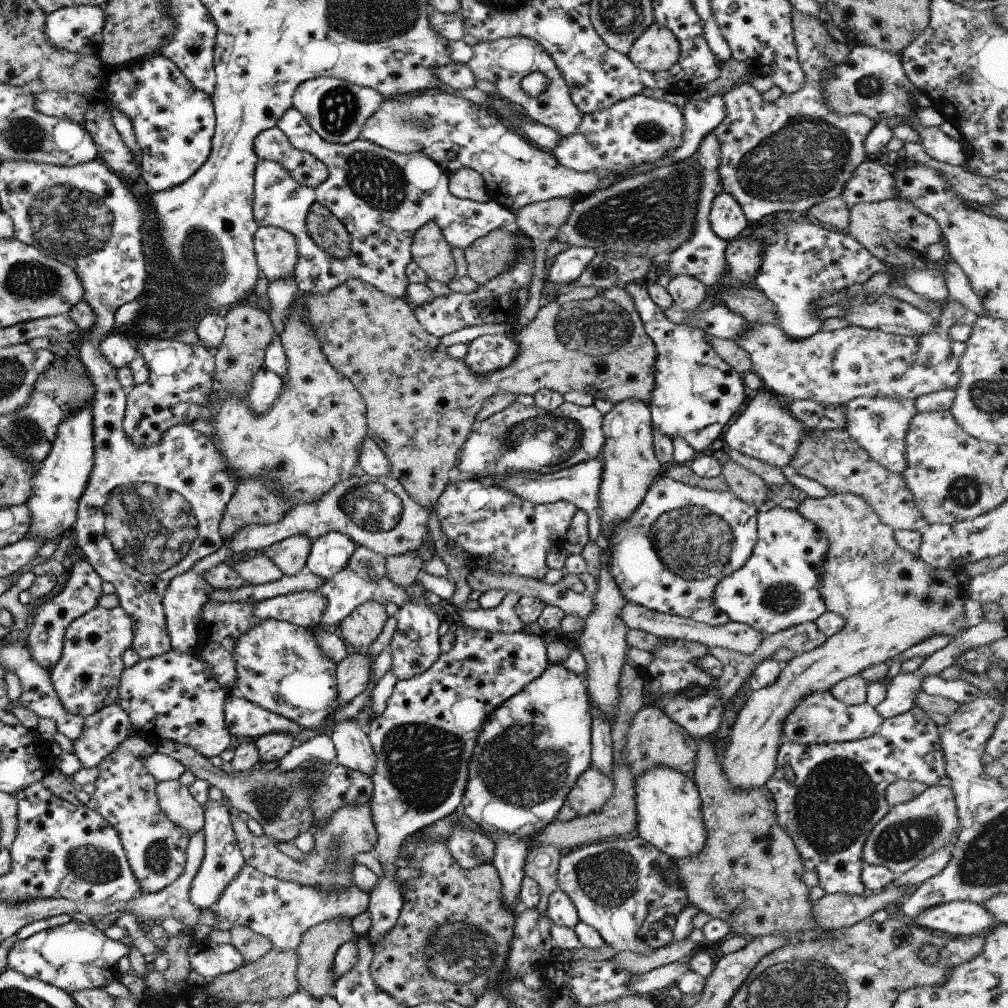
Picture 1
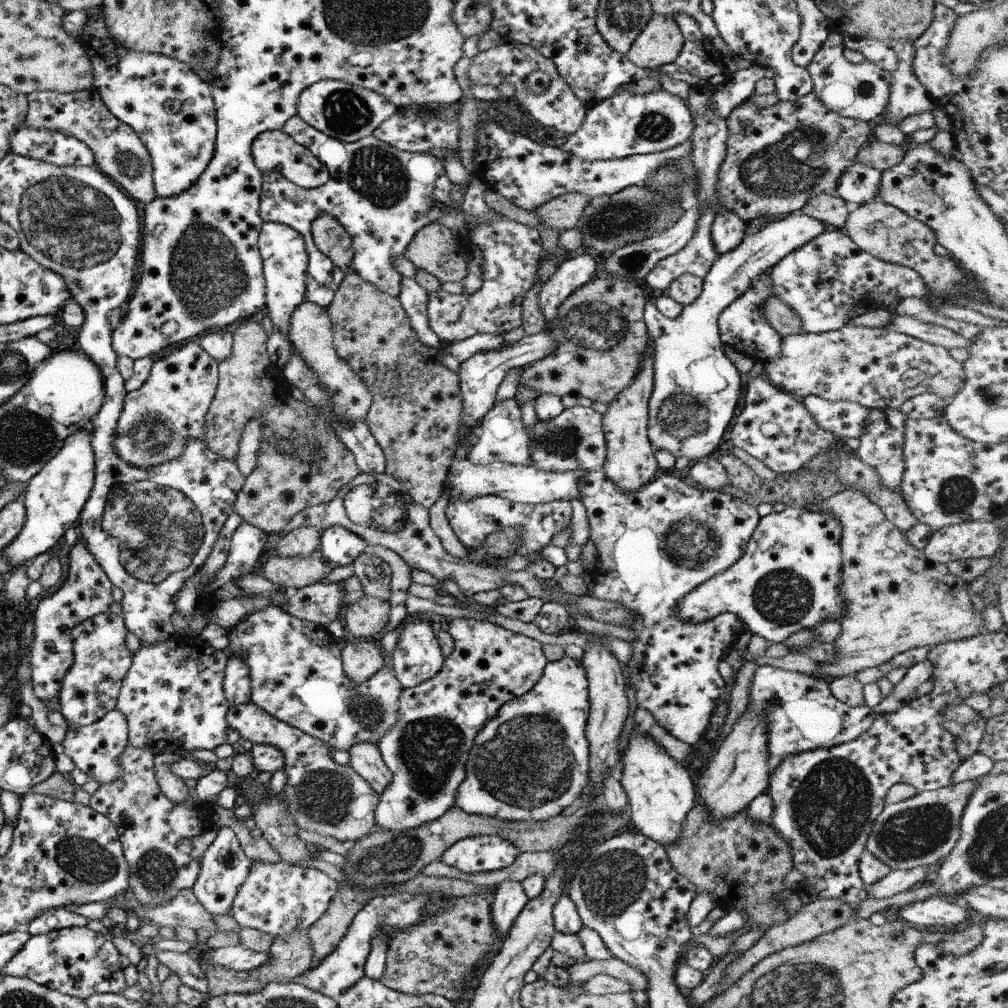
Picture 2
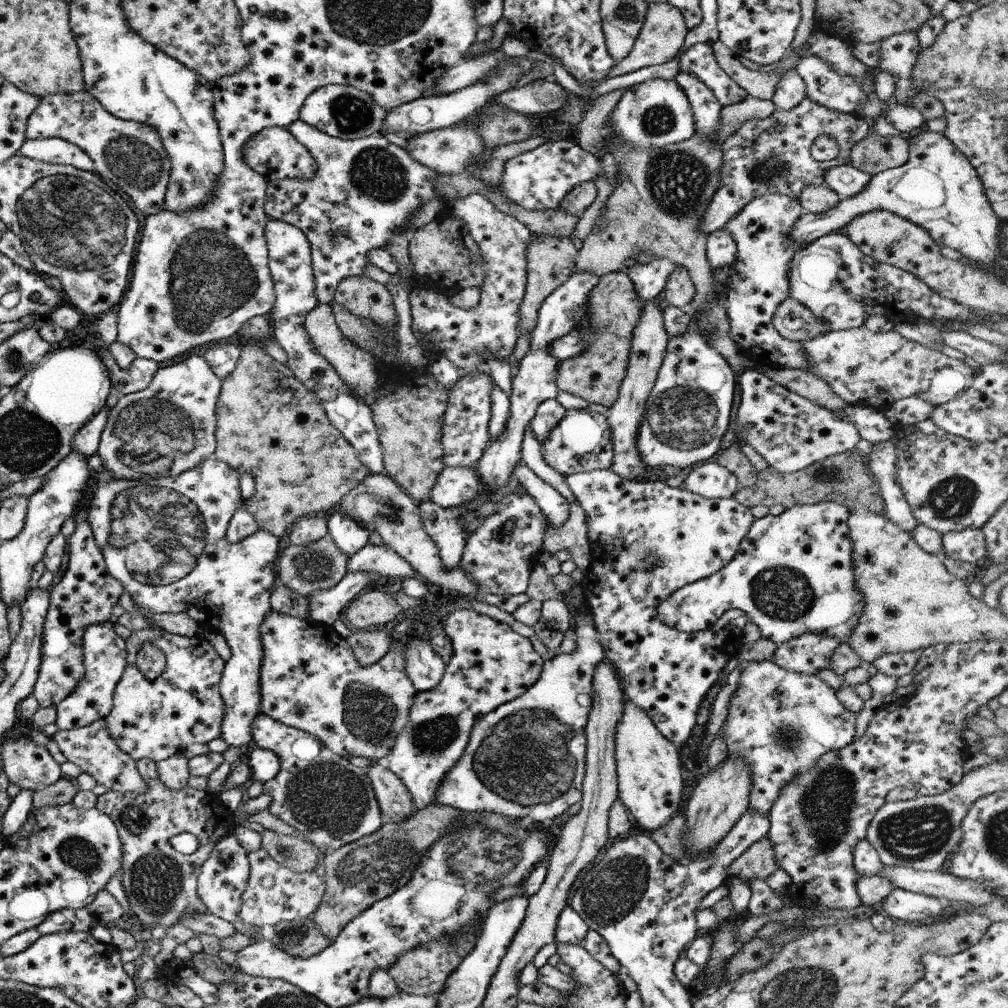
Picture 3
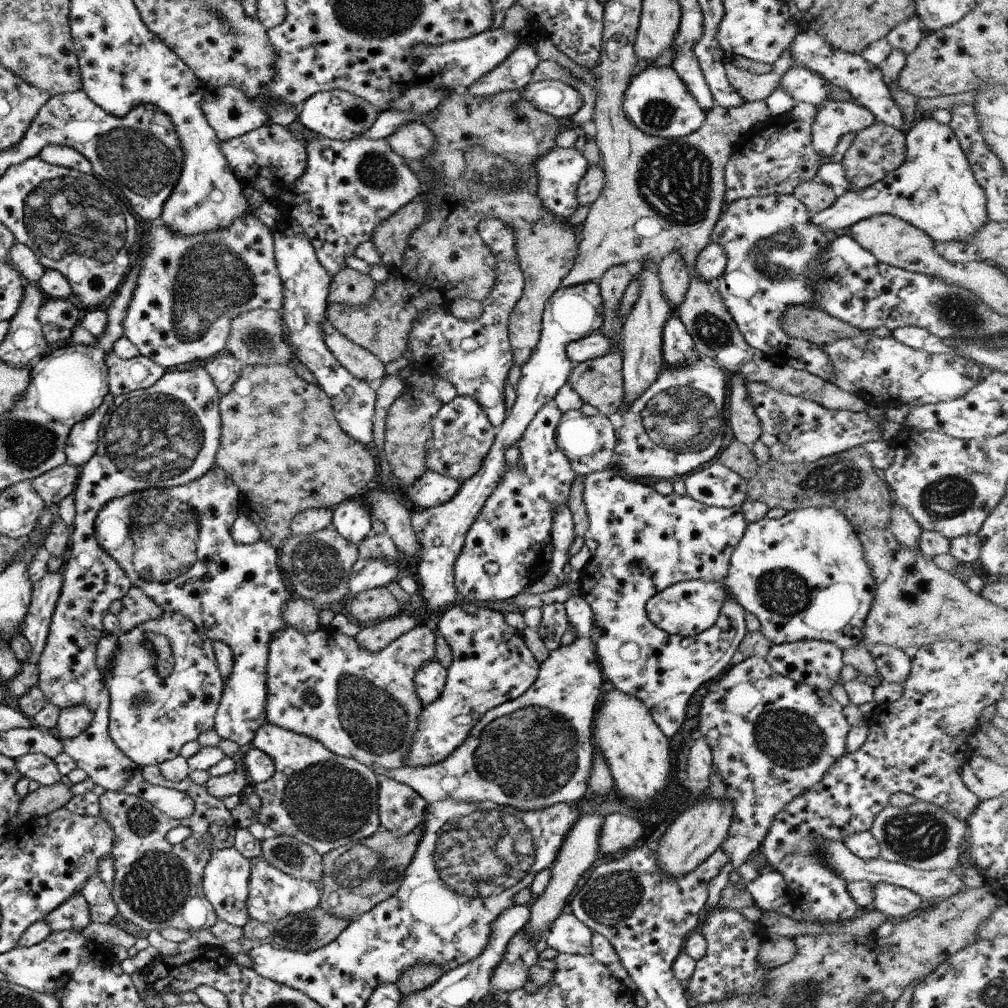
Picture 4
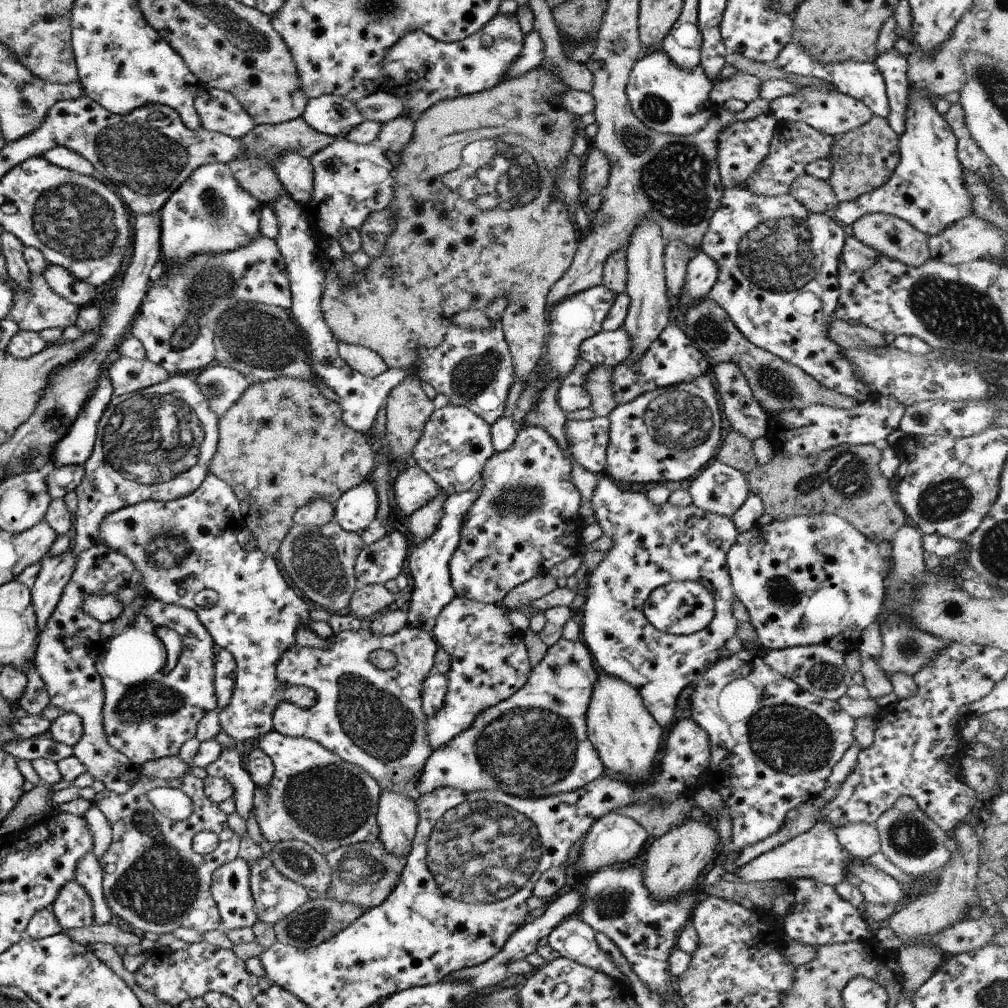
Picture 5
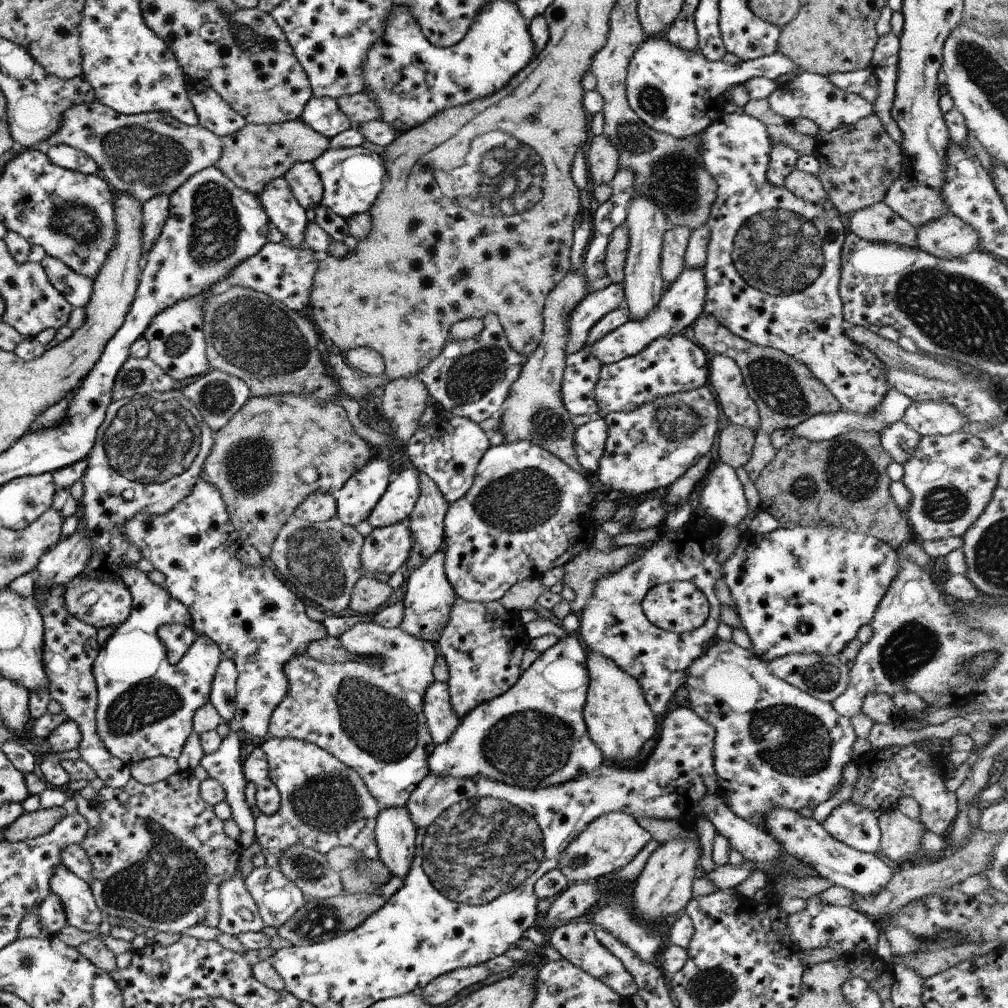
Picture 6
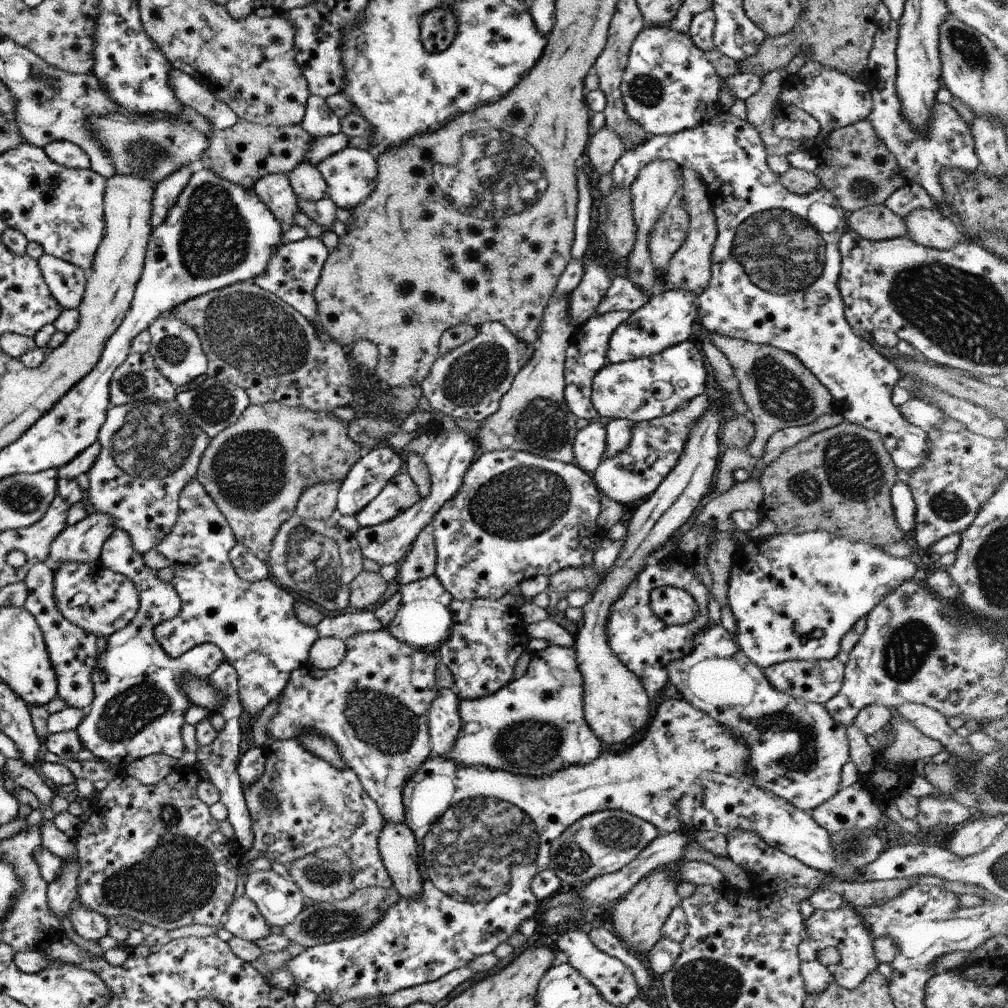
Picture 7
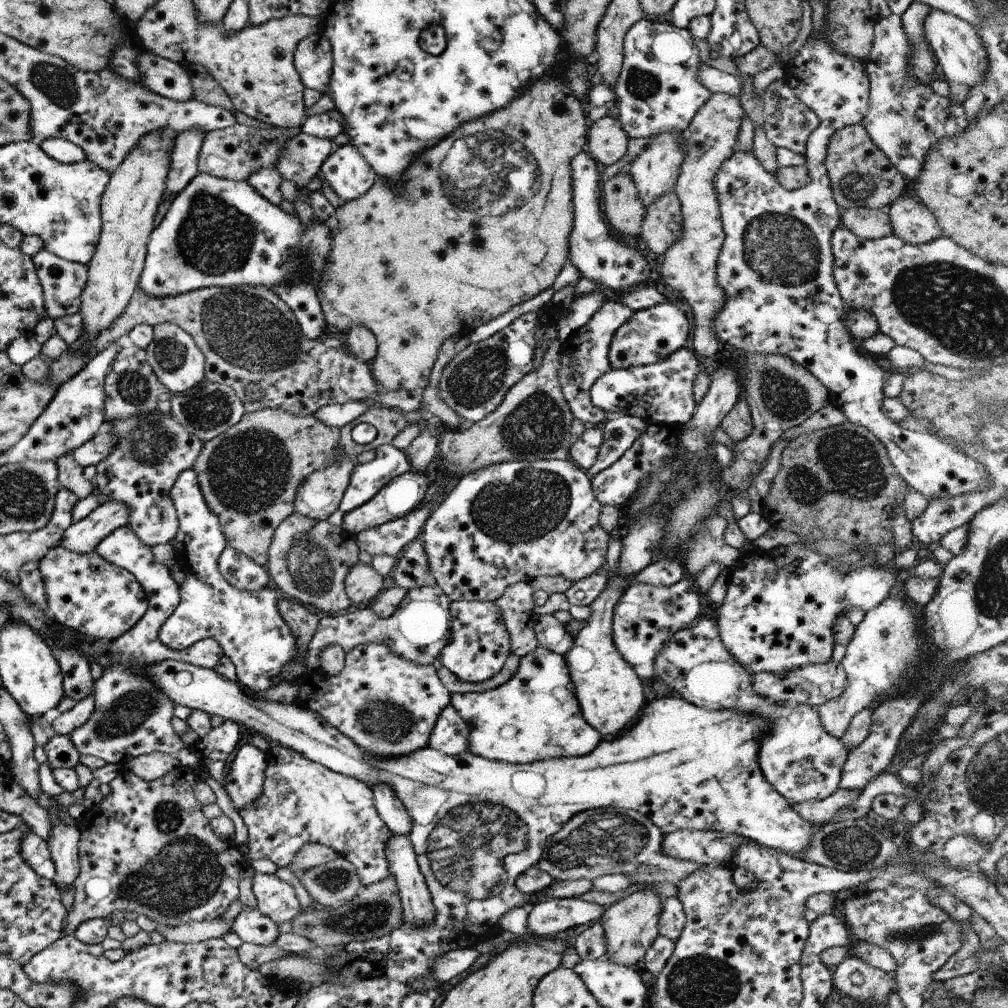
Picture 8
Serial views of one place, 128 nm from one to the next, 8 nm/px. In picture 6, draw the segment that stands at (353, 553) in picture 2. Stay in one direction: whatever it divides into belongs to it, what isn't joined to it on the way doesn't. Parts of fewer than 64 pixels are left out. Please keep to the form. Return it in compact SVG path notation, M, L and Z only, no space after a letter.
M374 455L337 490L336 516L344 524L354 527L367 520L369 512L388 488L392 474L388 461Z

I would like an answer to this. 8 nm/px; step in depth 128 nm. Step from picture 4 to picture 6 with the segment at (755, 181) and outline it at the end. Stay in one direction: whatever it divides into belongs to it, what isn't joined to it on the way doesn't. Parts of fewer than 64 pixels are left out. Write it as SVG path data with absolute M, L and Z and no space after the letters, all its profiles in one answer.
M772 140L772 144L767 166L767 179L774 186L784 187L785 176L797 168L797 160L800 154L781 141Z

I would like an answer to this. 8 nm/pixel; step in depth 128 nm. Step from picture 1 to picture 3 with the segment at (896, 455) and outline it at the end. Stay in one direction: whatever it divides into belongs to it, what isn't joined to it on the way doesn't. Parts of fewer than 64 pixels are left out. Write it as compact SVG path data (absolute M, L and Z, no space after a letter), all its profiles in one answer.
M895 436L885 443L876 443L873 451L866 456L872 476L878 480L884 501L885 517L897 524L903 531L912 534L919 522L914 518L908 502L896 482Z

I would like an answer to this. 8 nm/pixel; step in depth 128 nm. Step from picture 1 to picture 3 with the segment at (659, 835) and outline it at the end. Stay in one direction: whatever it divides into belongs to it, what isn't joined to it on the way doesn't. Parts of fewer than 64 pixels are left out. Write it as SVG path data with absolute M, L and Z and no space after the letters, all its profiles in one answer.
M628 699L616 725L614 740L619 800L630 810L643 830L654 832L672 819L682 800L684 784L678 747L656 728L643 708Z

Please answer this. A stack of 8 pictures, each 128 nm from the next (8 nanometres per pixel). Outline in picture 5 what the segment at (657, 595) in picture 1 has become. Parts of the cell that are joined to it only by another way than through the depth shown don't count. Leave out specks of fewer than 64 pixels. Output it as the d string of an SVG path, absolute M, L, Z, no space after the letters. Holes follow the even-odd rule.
M605 473L599 475L599 481L596 485L594 496L592 497L592 504L595 519L597 520L596 523L600 525L603 534L607 534L607 536L613 540L613 547L604 553L605 557L602 559L602 562L600 562L600 564L594 569L594 572L591 572L591 575L589 576L589 587L586 600L581 608L581 640L591 652L598 669L607 672L609 675L617 676L636 688L636 690L640 692L640 696L643 698L644 704L650 711L650 714L652 714L656 719L656 722L667 731L667 729L676 721L676 718L674 717L674 707L676 706L676 699L680 692L682 692L686 686L694 685L696 680L701 677L704 669L708 665L715 663L716 659L726 652L724 644L729 638L733 637L736 632L738 621L732 616L732 602L734 602L735 596L727 567L727 552L730 550L730 547L734 542L736 542L739 532L736 530L735 524L733 523L733 517L723 517L719 514L702 510L694 504L686 508L677 508L676 506L670 506L670 504L666 502L659 508L658 506L654 506L652 502L648 501L646 494L643 494L642 492L620 490L620 488L614 484L614 480ZM672 581L696 581L706 587L706 590L708 590L713 596L714 602L717 605L717 611L713 613L712 620L706 625L706 628L689 635L670 635L667 632L659 631L648 622L648 619L642 610L646 599L655 588L664 586Z

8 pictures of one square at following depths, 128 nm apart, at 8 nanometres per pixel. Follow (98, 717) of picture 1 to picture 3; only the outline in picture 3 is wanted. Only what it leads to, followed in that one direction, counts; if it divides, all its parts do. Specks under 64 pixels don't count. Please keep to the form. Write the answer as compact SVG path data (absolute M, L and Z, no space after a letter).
M100 718L88 726L72 728L70 732L57 732L50 738L56 741L62 754L68 761L81 768L82 773L89 774L98 784L106 786L109 791L121 793L147 793L149 784L141 777L135 760L117 747L110 736L105 719Z

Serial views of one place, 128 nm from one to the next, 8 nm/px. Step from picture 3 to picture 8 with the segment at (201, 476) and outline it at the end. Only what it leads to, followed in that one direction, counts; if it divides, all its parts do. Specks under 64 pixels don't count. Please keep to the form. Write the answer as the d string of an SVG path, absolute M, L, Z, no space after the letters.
M186 469L178 475L176 482L170 491L172 502L177 510L179 529L176 536L171 540L180 566L183 568L186 578L179 586L179 595L181 596L175 611L166 619L161 628L156 631L156 636L160 642L172 648L175 651L181 651L188 646L192 646L194 642L204 638L214 638L223 648L226 656L234 663L237 670L237 680L252 695L262 694L273 686L272 679L278 675L282 675L285 679L290 676L294 669L287 669L286 664L292 662L292 658L296 656L297 647L296 639L292 635L290 628L282 619L276 608L278 600L281 598L280 592L273 586L268 586L259 591L241 591L234 588L219 573L217 562L222 551L227 547L227 538L223 533L223 528L217 519L217 516L208 508L203 494L201 493L198 477L195 470Z

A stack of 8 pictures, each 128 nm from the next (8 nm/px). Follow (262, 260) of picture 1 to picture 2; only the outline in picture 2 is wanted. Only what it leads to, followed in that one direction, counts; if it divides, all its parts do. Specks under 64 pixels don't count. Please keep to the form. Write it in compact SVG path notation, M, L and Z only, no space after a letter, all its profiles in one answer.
M274 221L264 222L259 239L259 251L263 260L263 273L266 285L265 306L263 311L273 322L273 326L286 337L293 312L305 301L306 271L309 256L305 240L294 228Z

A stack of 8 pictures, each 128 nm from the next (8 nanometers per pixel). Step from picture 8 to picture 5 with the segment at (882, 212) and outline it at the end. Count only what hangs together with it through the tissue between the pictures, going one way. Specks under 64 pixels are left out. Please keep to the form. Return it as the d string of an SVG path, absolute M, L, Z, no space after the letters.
M864 213L852 223L853 235L865 245L879 250L891 259L898 259L908 266L917 267L926 259L930 259L927 245L928 235L920 232L905 220L890 213Z

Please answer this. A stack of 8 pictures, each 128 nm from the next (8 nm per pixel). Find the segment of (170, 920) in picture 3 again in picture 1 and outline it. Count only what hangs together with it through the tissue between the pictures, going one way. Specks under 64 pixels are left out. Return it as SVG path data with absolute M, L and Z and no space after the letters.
M129 736L122 744L119 744L102 762L97 766L99 770L95 784L94 794L90 797L86 806L99 812L116 830L120 842L125 850L130 868L140 883L142 893L157 893L166 886L170 886L176 878L185 871L187 861L187 844L189 843L189 832L181 826L175 825L161 809L157 799L158 781L146 766L143 759L157 752L157 746L140 736Z

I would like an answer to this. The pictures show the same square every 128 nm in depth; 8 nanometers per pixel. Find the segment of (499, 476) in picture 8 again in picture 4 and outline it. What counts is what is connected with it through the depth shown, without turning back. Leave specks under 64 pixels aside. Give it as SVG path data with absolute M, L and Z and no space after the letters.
M555 400L548 401L530 421L524 434L517 440L519 463L504 471L492 494L484 501L476 520L468 529L463 547L454 563L454 584L461 599L472 602L508 600L523 592L531 583L540 580L549 571L553 550L553 514L558 505L567 505L571 486L577 475L566 455L558 448L556 427L562 411Z

